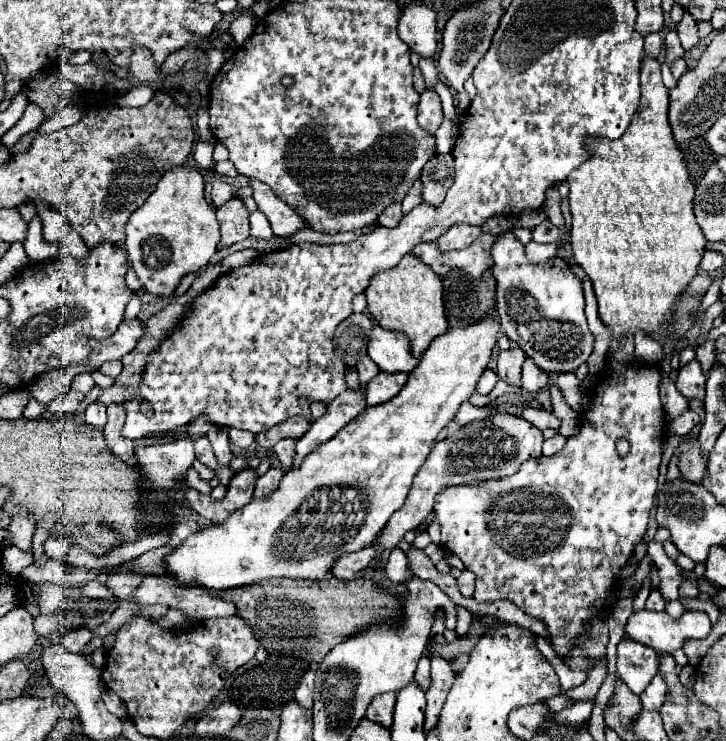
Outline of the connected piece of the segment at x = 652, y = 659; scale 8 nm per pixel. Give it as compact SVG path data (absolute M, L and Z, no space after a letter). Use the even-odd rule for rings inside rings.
M622 639L618 643L616 667L620 679L630 687L630 691L640 695L658 671L658 655L646 645L640 645L632 639Z

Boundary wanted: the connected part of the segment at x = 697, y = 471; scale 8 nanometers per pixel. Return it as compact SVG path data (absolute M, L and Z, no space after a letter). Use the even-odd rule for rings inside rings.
M692 441L690 445L680 443L680 449L682 449L682 455L680 455L680 463L678 465L680 465L682 477L686 481L700 483L702 481L702 475L706 471L706 455L702 455L698 451L696 441Z

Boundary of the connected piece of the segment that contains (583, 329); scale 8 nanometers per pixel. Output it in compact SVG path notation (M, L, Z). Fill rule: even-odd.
M508 229L500 233L492 245L492 275L498 281L496 287L496 303L498 313L502 321L502 329L508 335L510 341L518 343L518 347L544 371L576 371L592 353L594 347L594 335L588 329L586 315L584 315L584 295L582 295L582 281L570 271L570 265L560 259L548 259L546 263L532 265L526 261L522 253L522 243L514 237L514 233Z

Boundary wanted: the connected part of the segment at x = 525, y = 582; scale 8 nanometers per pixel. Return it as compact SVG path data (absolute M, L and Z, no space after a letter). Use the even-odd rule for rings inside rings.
M608 361L590 393L588 409L582 411L580 431L566 441L560 453L530 459L512 477L442 489L434 503L442 529L440 545L476 575L474 599L510 599L524 613L544 621L556 653L566 653L572 639L584 631L584 623L608 609L602 599L612 591L620 567L626 565L634 545L642 541L646 533L658 485L662 439L664 409L660 403L658 367ZM618 439L630 443L626 457L618 457Z

